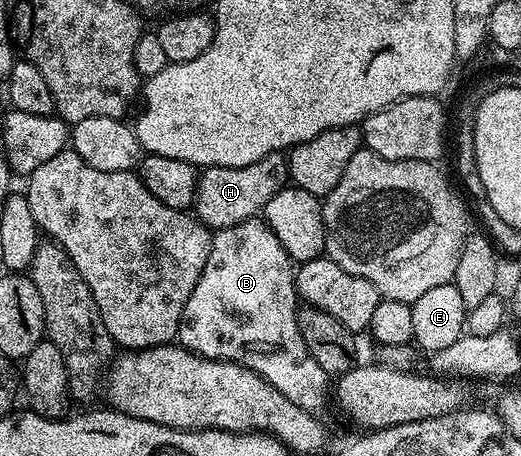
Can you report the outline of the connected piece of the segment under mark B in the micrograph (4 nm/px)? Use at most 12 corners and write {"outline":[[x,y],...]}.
{"outline":[[264,219],[213,232],[177,340],[316,413],[295,268]]}

